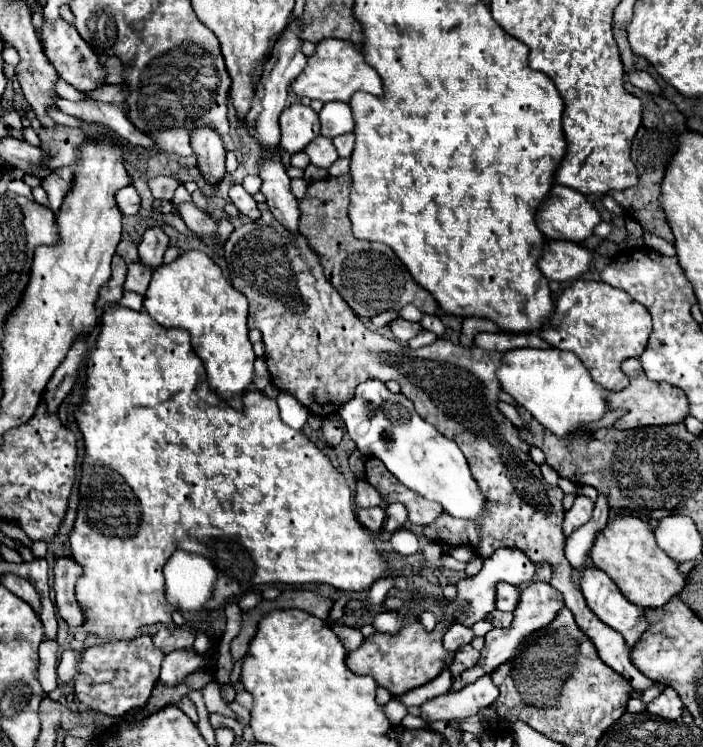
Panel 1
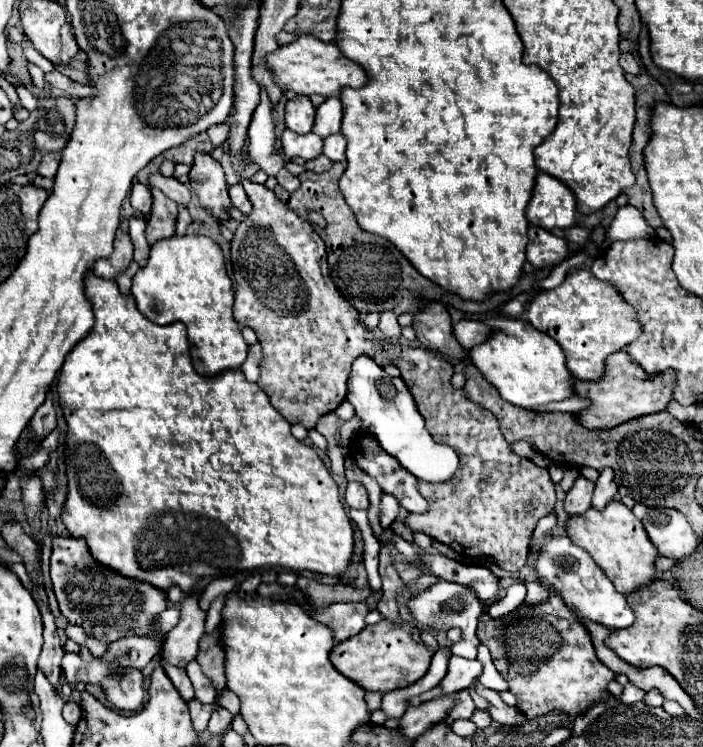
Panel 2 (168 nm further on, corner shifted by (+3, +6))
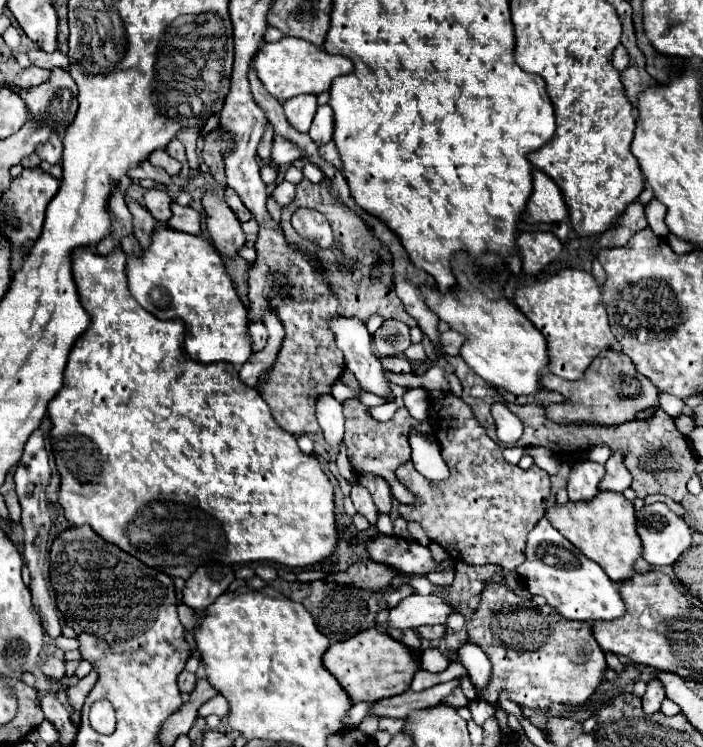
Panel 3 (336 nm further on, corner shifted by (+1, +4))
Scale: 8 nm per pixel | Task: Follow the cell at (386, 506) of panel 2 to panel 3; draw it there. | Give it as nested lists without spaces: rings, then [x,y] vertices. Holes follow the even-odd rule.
[[[360,476],[360,484],[366,486],[374,498],[374,504],[378,508],[378,514],[390,514],[392,510],[392,492],[386,480],[382,478],[372,478],[372,476]]]

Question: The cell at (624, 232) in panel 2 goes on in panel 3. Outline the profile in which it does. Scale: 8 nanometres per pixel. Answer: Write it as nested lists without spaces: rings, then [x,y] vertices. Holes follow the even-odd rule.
[[[652,198],[646,204],[646,220],[648,220],[648,228],[656,234],[656,236],[666,236],[668,234],[668,226],[664,224],[664,214],[666,214],[666,206],[662,206],[656,198]]]

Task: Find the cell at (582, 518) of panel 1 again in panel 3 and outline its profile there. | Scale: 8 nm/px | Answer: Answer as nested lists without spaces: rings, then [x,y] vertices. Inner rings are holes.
[[[580,462],[570,470],[568,498],[570,502],[590,502],[598,494],[598,482],[604,476],[604,466],[596,462]]]

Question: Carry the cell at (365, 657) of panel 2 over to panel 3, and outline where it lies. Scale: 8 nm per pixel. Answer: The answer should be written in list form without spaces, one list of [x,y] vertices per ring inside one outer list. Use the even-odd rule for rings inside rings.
[[[368,628],[346,642],[332,644],[324,654],[324,666],[336,676],[352,702],[378,702],[408,690],[414,674],[420,670],[420,660],[406,644],[396,642],[386,632]]]

